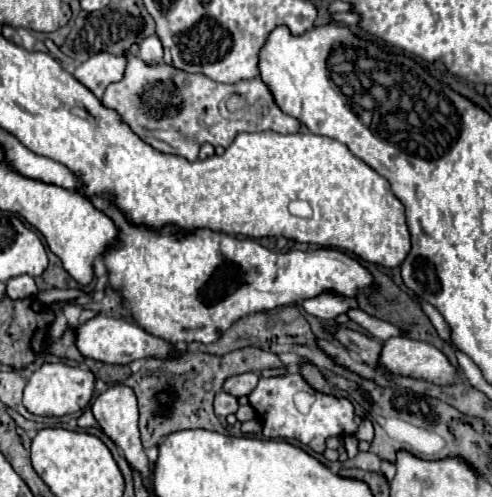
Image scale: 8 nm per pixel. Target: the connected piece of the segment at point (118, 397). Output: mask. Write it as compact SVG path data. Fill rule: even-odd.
M115 384L111 386L109 390L105 390L103 394L97 396L97 400L93 402L93 414L95 414L95 420L99 422L99 426L103 428L103 432L123 450L127 462L139 470L143 476L149 476L149 460L143 452L143 446L141 446L141 440L139 440L139 428L137 428L137 418L139 418L139 412L137 412L137 398L135 398L135 392L129 388L129 386L123 386L123 384Z

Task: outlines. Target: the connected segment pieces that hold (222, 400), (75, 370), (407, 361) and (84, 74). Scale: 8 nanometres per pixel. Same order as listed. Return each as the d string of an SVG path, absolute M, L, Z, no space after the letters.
M219 392L213 402L214 412L217 416L226 417L227 414L235 414L239 408L238 399L227 392Z
M47 362L37 368L27 380L23 392L23 406L35 416L65 416L85 410L95 390L95 376L91 370L81 366L67 366L61 362Z
M403 336L383 342L379 368L387 368L397 376L409 376L433 384L451 384L457 376L455 368L435 346Z
M95 54L87 62L83 62L73 76L87 86L97 98L103 96L107 84L121 80L121 74L125 70L125 54L113 56L113 54Z

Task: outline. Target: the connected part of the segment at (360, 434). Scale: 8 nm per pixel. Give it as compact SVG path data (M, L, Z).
M363 420L361 424L359 424L359 428L357 428L357 432L355 432L355 438L357 440L367 440L367 442L371 442L371 438L373 438L373 424L371 424L371 420Z

